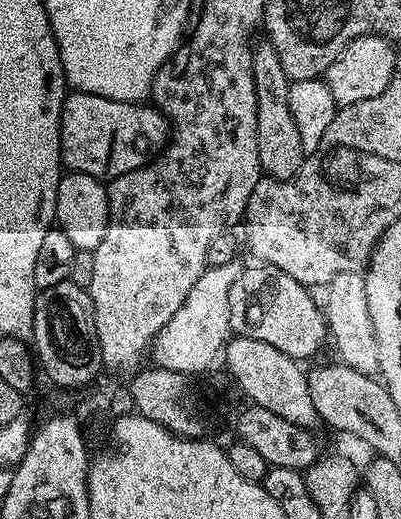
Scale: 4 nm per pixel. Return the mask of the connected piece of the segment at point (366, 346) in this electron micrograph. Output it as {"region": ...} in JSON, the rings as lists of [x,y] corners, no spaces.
{"region":[[[349,271],[335,276],[327,285],[329,303],[323,313],[331,346],[337,349],[340,365],[350,366],[364,374],[376,375],[379,371],[379,348],[375,348],[375,328],[371,328],[371,312],[367,309],[367,284],[364,273]]]}

